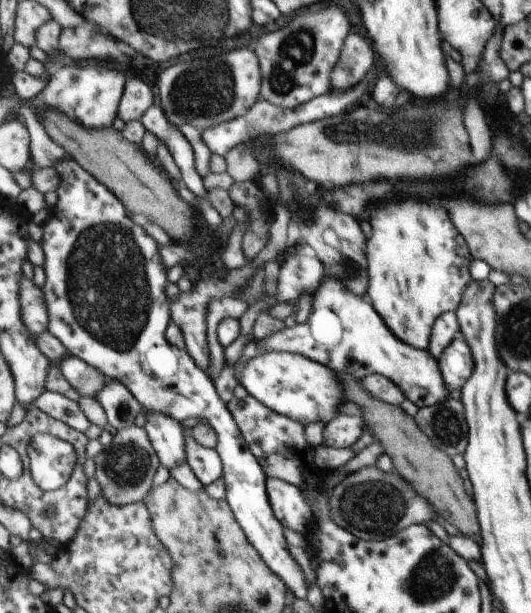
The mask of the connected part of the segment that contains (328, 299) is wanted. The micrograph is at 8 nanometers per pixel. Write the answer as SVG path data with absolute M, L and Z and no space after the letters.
M325 273L325 282L319 288L317 296L313 299L312 313L306 323L298 324L293 329L281 327L278 333L257 341L258 355L268 351L291 351L308 356L325 366L331 367L337 374L349 374L356 379L363 379L371 374L385 375L388 379L399 385L403 393L419 408L441 405L450 397L450 391L445 386L444 376L440 370L439 362L426 350L409 346L404 340L397 338L392 329L384 321L384 317L376 310L368 298L359 298L351 294L341 280L331 278Z

